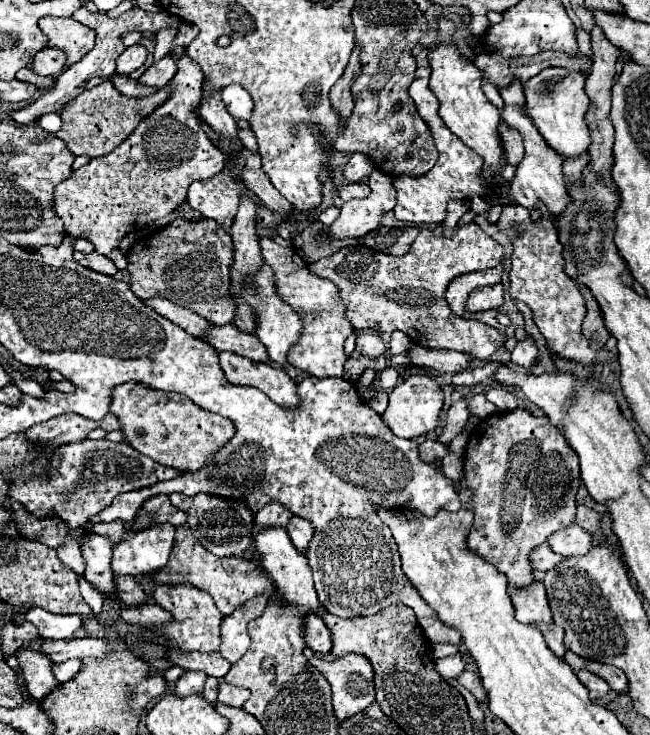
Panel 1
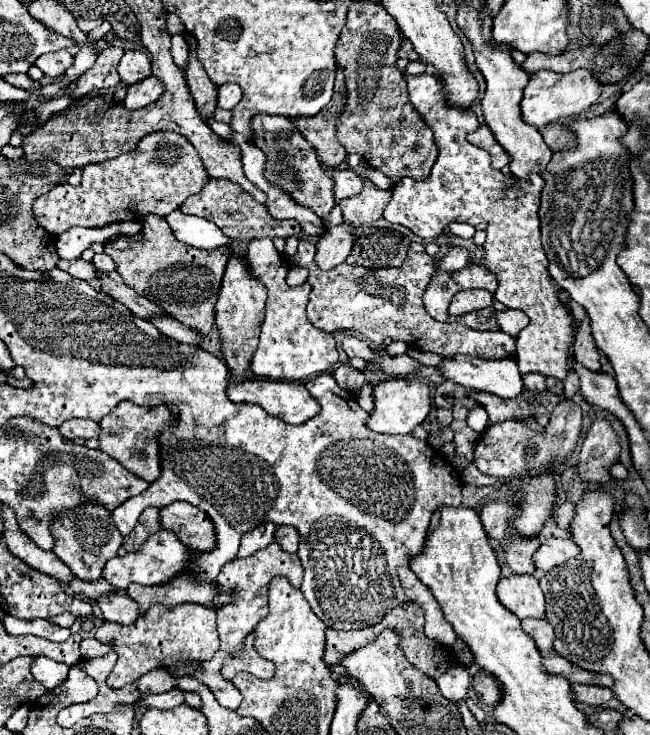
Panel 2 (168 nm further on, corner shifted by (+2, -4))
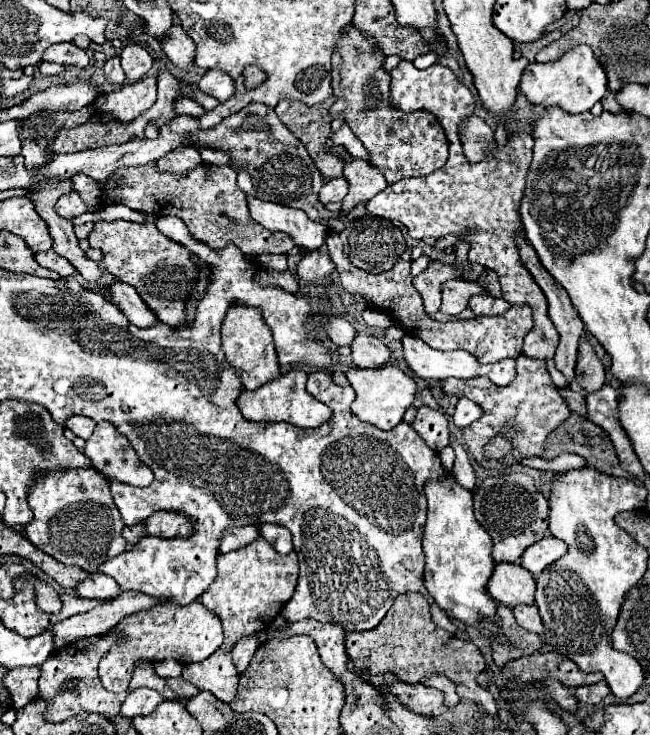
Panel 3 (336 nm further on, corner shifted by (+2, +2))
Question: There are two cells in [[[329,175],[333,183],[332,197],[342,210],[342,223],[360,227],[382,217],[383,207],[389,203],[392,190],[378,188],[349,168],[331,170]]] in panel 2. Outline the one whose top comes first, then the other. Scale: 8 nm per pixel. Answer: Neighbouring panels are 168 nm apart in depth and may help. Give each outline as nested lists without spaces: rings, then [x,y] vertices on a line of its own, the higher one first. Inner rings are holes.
[[[349,168],[346,170],[331,170],[329,175],[333,183],[332,197],[336,203],[344,200],[344,198],[356,196],[362,190],[363,179]]]
[[[363,179],[359,194],[338,202],[342,210],[342,223],[349,223],[354,227],[370,225],[382,217],[383,207],[389,203],[391,196],[392,190],[383,190],[369,179]]]

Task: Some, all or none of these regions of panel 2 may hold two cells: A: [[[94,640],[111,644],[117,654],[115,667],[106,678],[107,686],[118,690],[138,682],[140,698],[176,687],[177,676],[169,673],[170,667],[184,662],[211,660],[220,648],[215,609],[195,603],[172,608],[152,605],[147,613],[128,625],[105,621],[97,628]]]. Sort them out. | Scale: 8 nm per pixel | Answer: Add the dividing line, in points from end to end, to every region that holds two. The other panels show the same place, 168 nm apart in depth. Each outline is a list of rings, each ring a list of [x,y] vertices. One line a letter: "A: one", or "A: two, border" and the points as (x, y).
A: two, border (167, 669), (155, 667), (141, 675), (136, 681)

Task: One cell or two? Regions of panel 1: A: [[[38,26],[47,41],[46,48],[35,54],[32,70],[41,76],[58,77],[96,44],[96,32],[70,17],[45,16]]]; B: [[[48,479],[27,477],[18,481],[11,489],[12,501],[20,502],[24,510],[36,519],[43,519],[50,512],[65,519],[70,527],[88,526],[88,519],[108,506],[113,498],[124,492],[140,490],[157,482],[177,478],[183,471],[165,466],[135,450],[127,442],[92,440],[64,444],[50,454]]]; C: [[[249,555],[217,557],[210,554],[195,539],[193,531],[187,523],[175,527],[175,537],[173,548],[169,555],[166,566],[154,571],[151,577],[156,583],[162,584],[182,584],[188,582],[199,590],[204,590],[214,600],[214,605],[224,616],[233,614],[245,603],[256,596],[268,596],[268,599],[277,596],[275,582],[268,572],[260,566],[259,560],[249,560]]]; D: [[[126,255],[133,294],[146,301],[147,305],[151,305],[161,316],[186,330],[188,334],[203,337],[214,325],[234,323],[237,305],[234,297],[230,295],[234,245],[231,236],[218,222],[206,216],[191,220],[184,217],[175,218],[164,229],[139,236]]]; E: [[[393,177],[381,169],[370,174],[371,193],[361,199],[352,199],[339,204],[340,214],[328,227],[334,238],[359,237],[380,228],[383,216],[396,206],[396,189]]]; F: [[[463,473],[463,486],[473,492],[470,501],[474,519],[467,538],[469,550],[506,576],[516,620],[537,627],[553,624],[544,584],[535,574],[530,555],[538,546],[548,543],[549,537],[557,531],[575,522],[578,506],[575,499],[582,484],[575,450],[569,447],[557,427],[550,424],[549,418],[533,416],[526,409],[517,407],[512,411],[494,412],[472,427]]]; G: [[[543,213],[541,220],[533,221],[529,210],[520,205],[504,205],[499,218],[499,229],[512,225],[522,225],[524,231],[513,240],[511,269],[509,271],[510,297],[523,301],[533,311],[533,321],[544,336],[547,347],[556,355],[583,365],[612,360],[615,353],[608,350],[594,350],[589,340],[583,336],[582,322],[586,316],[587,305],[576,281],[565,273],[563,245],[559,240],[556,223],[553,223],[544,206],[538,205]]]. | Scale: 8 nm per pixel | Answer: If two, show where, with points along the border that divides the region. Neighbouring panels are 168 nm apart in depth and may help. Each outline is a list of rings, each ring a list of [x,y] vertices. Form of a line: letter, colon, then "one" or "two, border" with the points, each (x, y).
A: two, border (46, 47), (58, 48), (64, 54), (64, 68)
B: one
C: one
D: two, border (146, 301), (151, 297), (164, 297), (182, 307), (191, 309), (213, 325)
E: one
F: two, border (537, 578), (531, 585), (510, 591)
G: one

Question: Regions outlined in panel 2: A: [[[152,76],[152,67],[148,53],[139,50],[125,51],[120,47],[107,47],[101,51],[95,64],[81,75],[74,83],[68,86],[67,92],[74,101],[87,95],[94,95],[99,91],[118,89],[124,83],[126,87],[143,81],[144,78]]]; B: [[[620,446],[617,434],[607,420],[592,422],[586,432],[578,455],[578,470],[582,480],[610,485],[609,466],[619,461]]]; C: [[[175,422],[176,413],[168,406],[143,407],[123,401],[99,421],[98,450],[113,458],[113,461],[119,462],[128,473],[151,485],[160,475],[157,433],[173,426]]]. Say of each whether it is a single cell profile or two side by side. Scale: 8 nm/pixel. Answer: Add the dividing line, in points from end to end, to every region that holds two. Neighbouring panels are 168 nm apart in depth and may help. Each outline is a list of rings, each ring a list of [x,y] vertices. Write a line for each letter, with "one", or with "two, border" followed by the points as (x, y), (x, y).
A: two, border (124, 52), (116, 65), (116, 71), (122, 82)
B: one
C: one

